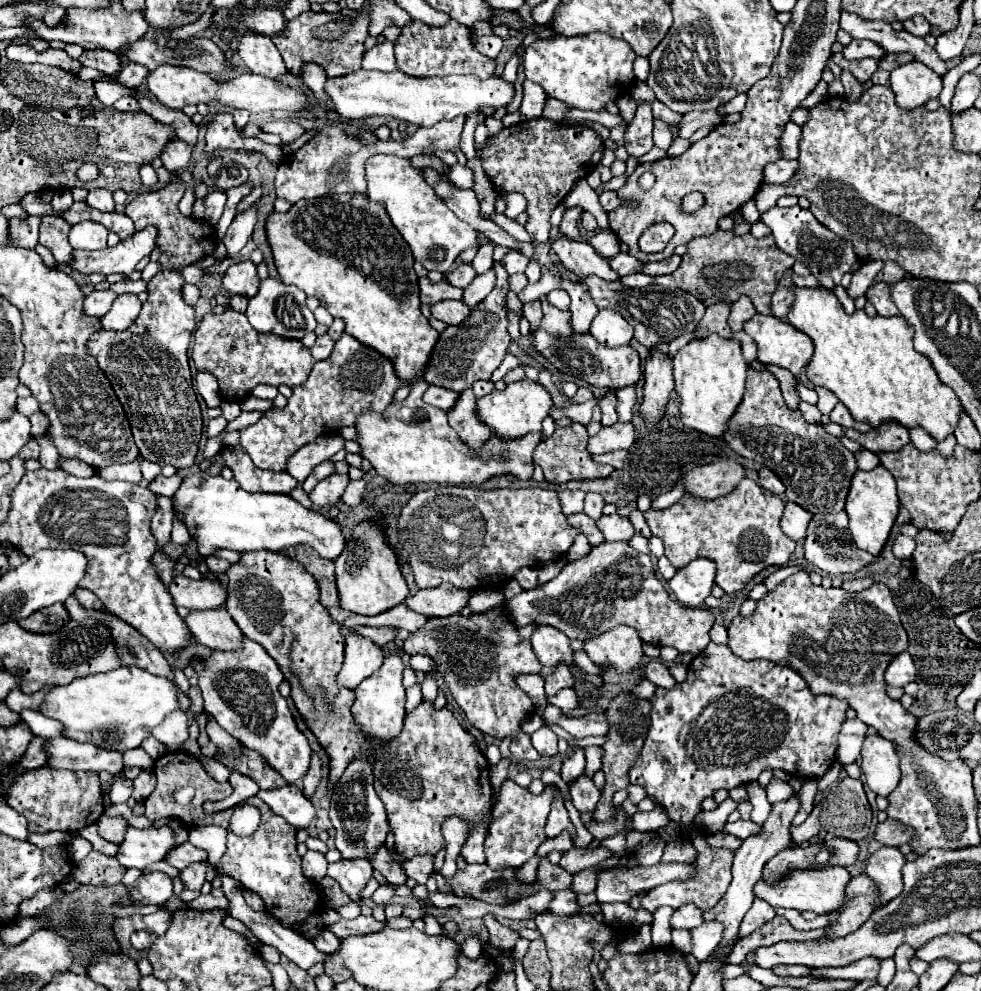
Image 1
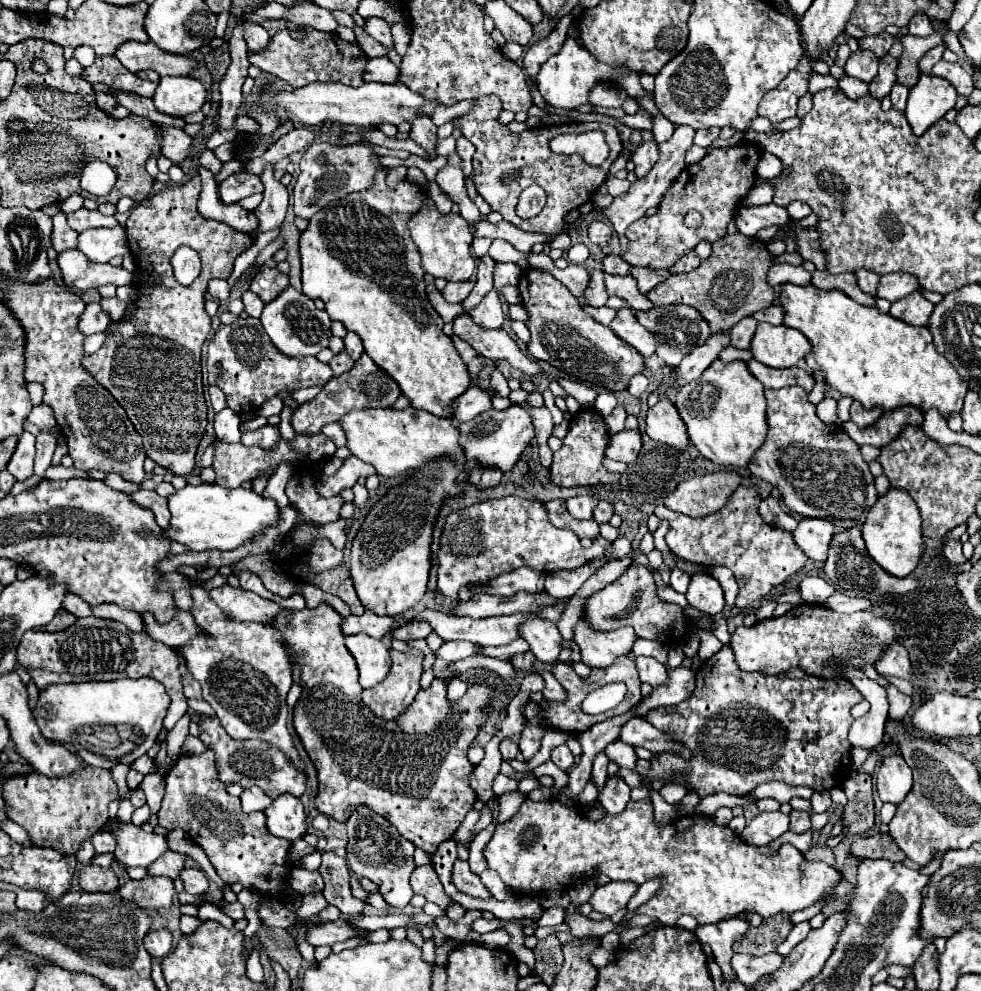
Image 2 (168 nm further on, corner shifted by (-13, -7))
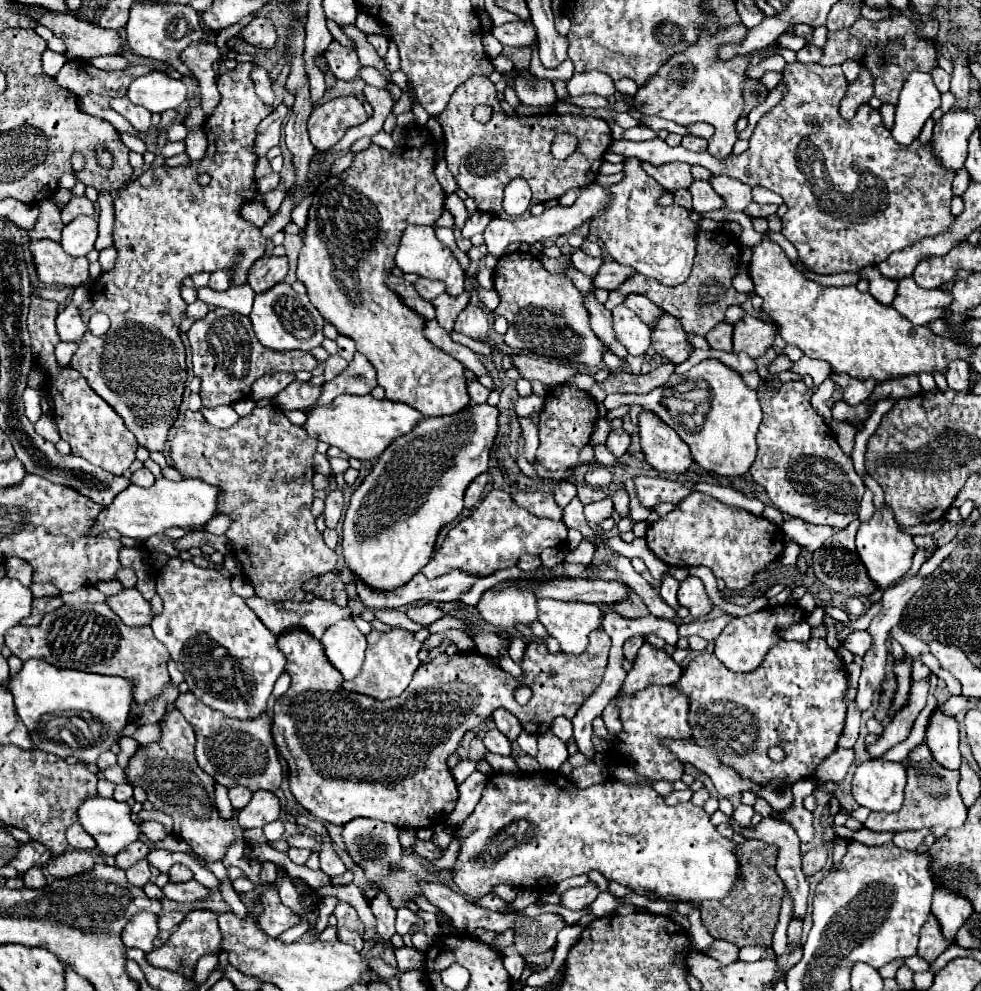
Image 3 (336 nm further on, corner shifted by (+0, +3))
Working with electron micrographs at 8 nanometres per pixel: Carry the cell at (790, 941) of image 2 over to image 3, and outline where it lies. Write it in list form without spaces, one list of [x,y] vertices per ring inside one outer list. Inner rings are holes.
[[[750,945],[750,947],[742,947],[740,949],[740,959],[742,961],[756,961],[756,959],[766,957],[766,953],[768,953],[768,947],[764,947],[764,945]]]

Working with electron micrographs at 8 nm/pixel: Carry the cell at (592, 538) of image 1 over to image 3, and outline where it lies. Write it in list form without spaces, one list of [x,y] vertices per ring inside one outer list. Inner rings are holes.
[[[534,491],[534,493],[514,493],[514,501],[528,509],[536,517],[562,521],[562,509],[556,505],[554,495],[550,491]]]

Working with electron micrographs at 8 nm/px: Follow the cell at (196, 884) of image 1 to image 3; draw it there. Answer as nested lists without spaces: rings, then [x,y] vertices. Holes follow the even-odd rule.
[[[176,863],[176,865],[170,867],[168,877],[170,877],[172,883],[182,883],[182,881],[190,881],[190,879],[192,879],[192,871],[190,871],[186,865]]]

